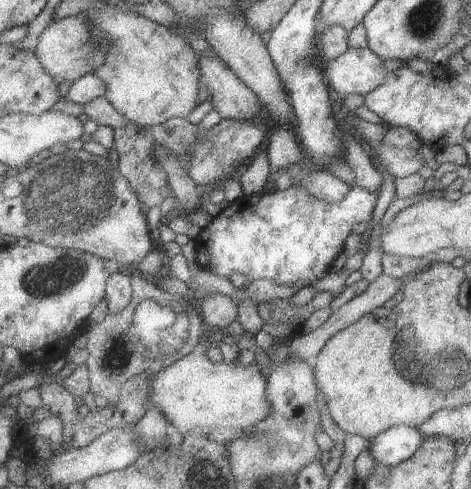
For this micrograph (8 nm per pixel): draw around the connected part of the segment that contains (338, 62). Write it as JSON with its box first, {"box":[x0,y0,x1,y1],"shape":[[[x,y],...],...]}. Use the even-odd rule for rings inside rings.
{"box":[324,47,388,97],"shape":[[[370,47],[349,48],[338,58],[324,60],[324,76],[335,97],[364,95],[376,90],[388,70]]]}

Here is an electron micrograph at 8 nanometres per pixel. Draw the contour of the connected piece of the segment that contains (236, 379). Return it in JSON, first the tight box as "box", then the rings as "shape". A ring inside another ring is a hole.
{"box":[149,343,270,434],"shape":[[[198,343],[195,349],[160,372],[149,374],[152,392],[150,404],[160,408],[167,424],[172,424],[182,434],[201,427],[205,430],[254,426],[270,414],[266,398],[267,382],[254,361],[250,366],[237,362],[214,362],[206,354],[207,346]]]}

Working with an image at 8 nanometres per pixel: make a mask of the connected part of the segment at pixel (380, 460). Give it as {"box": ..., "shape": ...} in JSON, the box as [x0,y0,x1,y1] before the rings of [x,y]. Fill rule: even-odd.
{"box":[367,425,425,466],"shape":[[[396,425],[370,439],[371,445],[367,448],[376,465],[398,466],[410,458],[425,439],[416,427]]]}

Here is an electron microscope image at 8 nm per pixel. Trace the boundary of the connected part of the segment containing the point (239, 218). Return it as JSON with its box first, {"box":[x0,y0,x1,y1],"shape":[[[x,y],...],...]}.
{"box":[194,185,380,287],"shape":[[[302,185],[283,191],[258,192],[238,197],[228,203],[194,238],[198,266],[228,280],[232,274],[238,272],[251,282],[266,278],[276,284],[291,286],[292,283],[300,281],[304,287],[309,286],[314,280],[330,273],[331,262],[345,249],[346,238],[360,230],[358,226],[364,226],[371,221],[379,192],[380,190],[372,192],[360,186],[354,187],[344,196],[344,200],[336,204],[314,198]]]}

